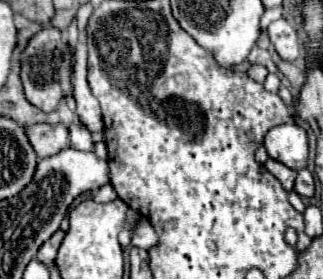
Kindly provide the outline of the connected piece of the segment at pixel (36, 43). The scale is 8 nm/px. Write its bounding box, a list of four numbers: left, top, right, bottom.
[21,24,73,112]

